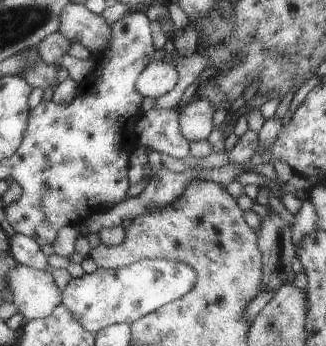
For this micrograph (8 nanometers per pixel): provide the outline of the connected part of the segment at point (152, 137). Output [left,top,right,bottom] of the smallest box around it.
[137,108,190,159]

